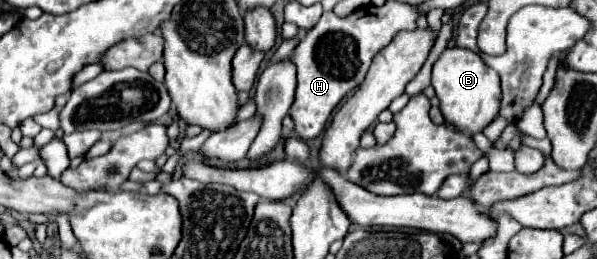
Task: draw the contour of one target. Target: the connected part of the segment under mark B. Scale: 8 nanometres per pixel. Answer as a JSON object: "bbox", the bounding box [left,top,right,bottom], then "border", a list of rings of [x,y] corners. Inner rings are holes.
{"bbox":[432,46,500,134],"border":[[[458,46],[446,48],[432,68],[432,86],[440,98],[440,110],[448,122],[452,122],[460,132],[476,134],[490,124],[500,110],[500,78],[490,70],[484,60],[472,52]]]}

